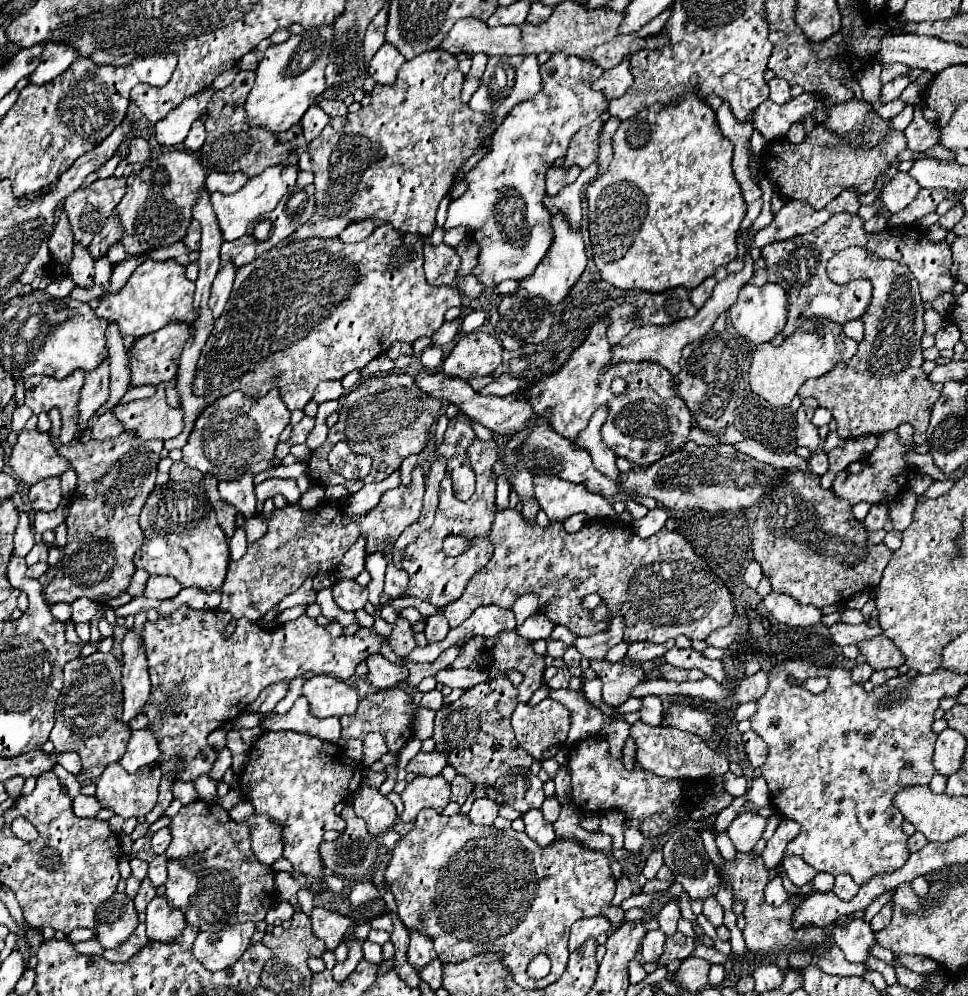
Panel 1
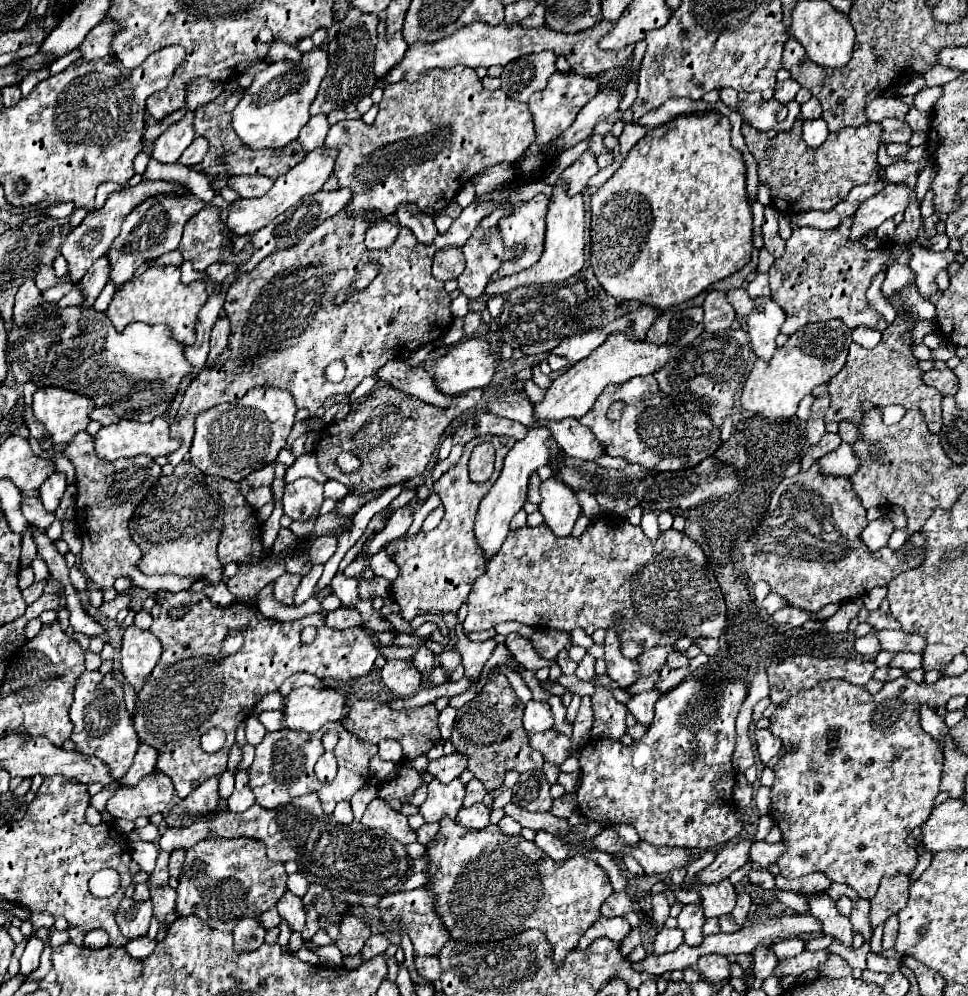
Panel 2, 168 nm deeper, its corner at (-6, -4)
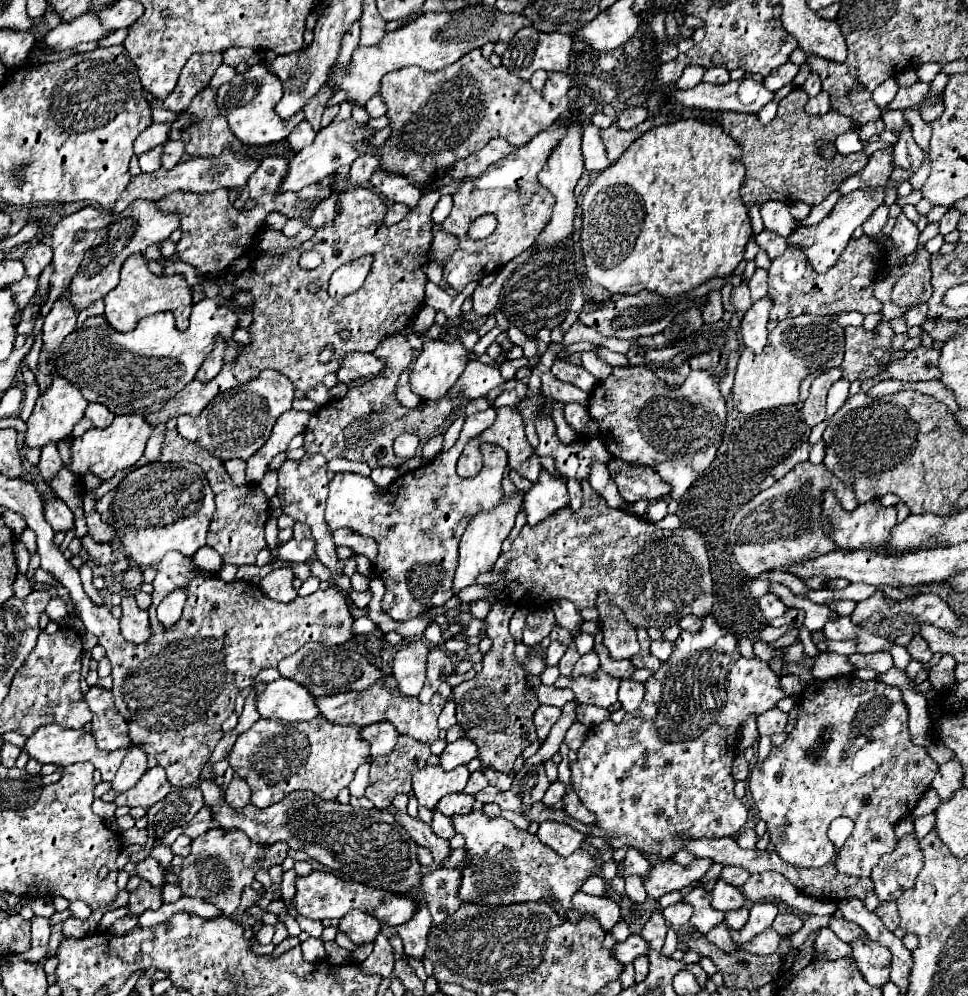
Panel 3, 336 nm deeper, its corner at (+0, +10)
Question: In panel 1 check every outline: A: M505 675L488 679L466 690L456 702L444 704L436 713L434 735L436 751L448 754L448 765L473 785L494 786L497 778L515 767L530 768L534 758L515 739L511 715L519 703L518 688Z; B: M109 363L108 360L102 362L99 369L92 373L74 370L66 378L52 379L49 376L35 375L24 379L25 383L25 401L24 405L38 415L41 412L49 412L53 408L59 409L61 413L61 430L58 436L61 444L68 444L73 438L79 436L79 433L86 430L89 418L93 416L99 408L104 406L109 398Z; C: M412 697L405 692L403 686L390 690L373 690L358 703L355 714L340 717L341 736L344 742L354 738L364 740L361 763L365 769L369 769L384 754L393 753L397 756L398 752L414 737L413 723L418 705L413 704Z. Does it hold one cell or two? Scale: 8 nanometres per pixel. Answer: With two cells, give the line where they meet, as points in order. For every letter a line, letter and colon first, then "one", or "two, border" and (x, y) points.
A: one
B: two, border (86, 373), (77, 402), (78, 422), (81, 431)
C: two, border (363, 739), (370, 732), (378, 732), (384, 737), (390, 752)

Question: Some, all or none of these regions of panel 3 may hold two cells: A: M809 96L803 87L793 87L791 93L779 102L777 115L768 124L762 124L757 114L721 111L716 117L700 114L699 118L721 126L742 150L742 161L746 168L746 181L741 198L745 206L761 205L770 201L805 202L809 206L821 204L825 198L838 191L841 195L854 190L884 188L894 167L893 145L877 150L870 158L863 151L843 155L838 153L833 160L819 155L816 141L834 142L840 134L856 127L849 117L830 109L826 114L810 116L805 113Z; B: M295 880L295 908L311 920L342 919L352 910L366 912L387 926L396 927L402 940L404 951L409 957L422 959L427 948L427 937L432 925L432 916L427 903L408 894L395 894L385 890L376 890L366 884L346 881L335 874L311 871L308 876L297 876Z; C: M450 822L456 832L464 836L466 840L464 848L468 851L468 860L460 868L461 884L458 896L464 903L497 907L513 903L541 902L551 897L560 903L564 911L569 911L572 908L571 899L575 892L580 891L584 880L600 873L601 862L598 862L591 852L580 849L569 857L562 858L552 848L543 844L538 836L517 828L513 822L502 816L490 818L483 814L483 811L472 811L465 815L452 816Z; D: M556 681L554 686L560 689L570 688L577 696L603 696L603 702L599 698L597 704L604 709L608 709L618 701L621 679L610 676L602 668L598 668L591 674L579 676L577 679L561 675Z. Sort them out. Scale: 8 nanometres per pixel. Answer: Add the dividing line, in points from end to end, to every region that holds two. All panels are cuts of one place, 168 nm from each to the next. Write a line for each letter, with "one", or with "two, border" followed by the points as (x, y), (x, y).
A: two, border (868, 158), (866, 165), (850, 175), (838, 187), (838, 190)
B: two, border (419, 901), (414, 914), (396, 927)
C: one
D: one

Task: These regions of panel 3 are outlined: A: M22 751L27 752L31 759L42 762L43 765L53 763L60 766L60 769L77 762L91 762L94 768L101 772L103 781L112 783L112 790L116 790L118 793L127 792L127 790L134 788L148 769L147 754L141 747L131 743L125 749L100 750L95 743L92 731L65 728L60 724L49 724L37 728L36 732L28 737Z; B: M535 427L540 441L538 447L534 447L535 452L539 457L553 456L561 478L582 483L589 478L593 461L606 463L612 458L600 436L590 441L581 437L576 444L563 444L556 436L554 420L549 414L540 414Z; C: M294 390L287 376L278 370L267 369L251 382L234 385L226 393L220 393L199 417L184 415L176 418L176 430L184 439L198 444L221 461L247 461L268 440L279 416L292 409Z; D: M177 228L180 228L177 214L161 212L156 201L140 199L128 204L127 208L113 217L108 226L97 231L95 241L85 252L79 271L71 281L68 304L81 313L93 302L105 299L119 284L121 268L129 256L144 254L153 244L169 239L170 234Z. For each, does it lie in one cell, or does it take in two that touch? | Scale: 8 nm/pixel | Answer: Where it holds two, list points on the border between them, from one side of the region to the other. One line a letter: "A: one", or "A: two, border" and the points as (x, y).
A: two, border (128, 748), (122, 762), (114, 773), (112, 782)
B: one
C: one
D: one

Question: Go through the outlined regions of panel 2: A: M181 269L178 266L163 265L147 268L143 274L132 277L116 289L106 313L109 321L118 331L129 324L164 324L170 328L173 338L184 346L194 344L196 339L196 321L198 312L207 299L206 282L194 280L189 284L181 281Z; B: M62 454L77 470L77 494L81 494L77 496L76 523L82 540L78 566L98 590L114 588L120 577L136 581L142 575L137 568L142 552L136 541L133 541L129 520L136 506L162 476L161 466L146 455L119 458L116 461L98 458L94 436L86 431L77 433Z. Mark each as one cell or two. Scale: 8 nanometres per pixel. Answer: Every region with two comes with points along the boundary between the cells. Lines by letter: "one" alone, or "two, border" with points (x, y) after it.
A: one
B: one

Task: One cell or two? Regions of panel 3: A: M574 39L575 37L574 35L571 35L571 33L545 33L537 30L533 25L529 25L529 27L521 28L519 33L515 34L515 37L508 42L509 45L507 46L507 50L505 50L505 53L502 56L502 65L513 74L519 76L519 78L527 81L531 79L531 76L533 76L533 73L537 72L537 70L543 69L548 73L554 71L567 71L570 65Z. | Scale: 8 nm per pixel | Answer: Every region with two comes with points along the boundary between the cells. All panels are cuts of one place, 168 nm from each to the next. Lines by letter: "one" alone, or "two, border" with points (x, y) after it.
A: one

